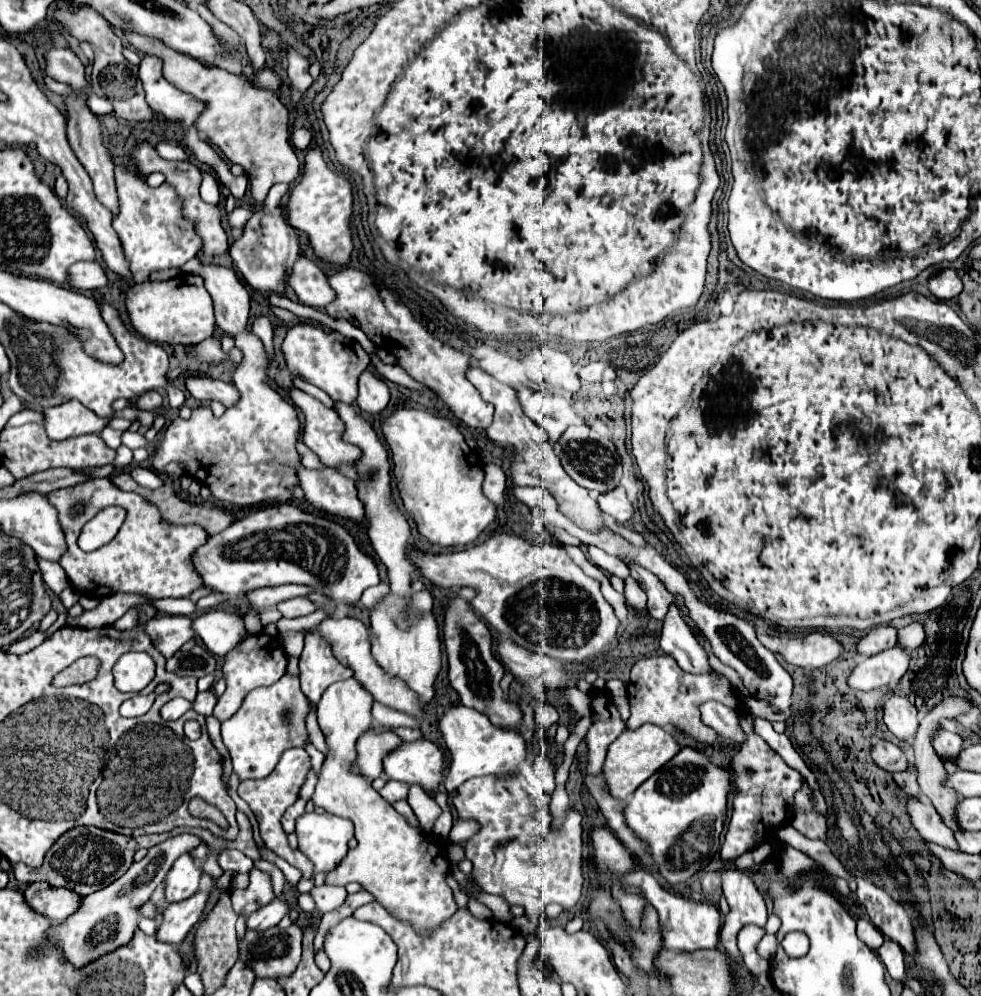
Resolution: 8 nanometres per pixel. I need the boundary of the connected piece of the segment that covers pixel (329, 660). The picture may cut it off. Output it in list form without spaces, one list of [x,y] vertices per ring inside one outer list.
[[[314,633],[306,635],[306,647],[302,651],[300,661],[302,691],[312,703],[318,703],[328,685],[352,677],[352,671],[334,657],[330,643],[326,643],[326,639]]]

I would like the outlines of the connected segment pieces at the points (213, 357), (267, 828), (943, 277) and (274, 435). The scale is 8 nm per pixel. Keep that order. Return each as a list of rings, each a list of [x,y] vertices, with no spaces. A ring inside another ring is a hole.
[[[210,337],[210,339],[202,341],[200,345],[196,345],[194,353],[200,359],[200,363],[208,363],[208,365],[218,365],[220,361],[226,359],[226,353],[220,347],[220,341],[214,339],[214,337]]]
[[[292,747],[292,749],[286,749],[286,751],[284,751],[284,755],[282,755],[282,759],[278,761],[276,769],[274,769],[268,777],[256,779],[256,781],[254,781],[254,779],[252,779],[252,781],[248,779],[248,781],[242,781],[242,783],[238,785],[238,795],[250,805],[252,813],[254,813],[256,819],[258,819],[260,837],[262,837],[264,845],[266,845],[268,849],[272,849],[274,853],[278,853],[280,857],[284,857],[290,865],[294,865],[294,867],[302,873],[302,877],[306,877],[306,879],[312,877],[310,861],[308,861],[298,849],[292,851],[292,849],[288,847],[288,837],[286,837],[286,833],[282,831],[280,819],[282,819],[284,811],[298,799],[298,793],[300,793],[300,787],[302,787],[304,781],[306,781],[308,769],[310,769],[310,757],[308,757],[308,753],[306,753],[302,747]]]
[[[944,269],[928,279],[928,289],[938,299],[954,299],[962,293],[962,281],[954,269]]]
[[[192,259],[184,267],[186,273],[202,275],[206,291],[212,295],[216,325],[234,339],[242,351],[242,361],[234,371],[234,383],[238,385],[240,399],[236,405],[224,411],[222,417],[214,416],[208,405],[200,405],[192,411],[190,419],[174,419],[164,431],[162,443],[152,457],[156,473],[164,473],[168,463],[182,463],[184,473],[204,483],[212,497],[240,509],[260,505],[264,501],[290,503],[292,487],[300,485],[298,471],[304,467],[302,457],[296,451],[300,435],[300,419],[296,407],[274,391],[266,381],[268,355],[262,341],[248,331],[250,295],[240,283],[236,273],[222,265],[208,265],[200,259]]]

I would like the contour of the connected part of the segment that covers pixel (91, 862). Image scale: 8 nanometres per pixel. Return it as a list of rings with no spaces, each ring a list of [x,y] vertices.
[[[80,825],[80,827],[74,827],[72,835],[66,833],[52,845],[52,849],[46,853],[42,867],[30,871],[30,867],[12,865],[12,869],[14,869],[14,875],[20,883],[28,885],[28,883],[34,883],[34,881],[46,881],[52,887],[64,887],[64,889],[70,889],[78,895],[88,895],[88,893],[98,891],[98,887],[110,885],[116,877],[122,877],[128,871],[128,867],[132,865],[134,853],[140,847],[150,849],[150,847],[154,847],[154,845],[174,837],[174,835],[178,835],[178,829],[170,831],[170,833],[162,833],[162,835],[126,837],[126,835],[106,831],[106,829],[100,829],[100,827]]]

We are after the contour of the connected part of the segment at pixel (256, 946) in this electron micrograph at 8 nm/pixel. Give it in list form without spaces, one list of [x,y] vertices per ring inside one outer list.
[[[294,923],[286,929],[272,927],[264,933],[246,931],[244,943],[238,943],[240,959],[250,963],[256,975],[270,979],[288,977],[298,967],[300,941],[302,929]]]

